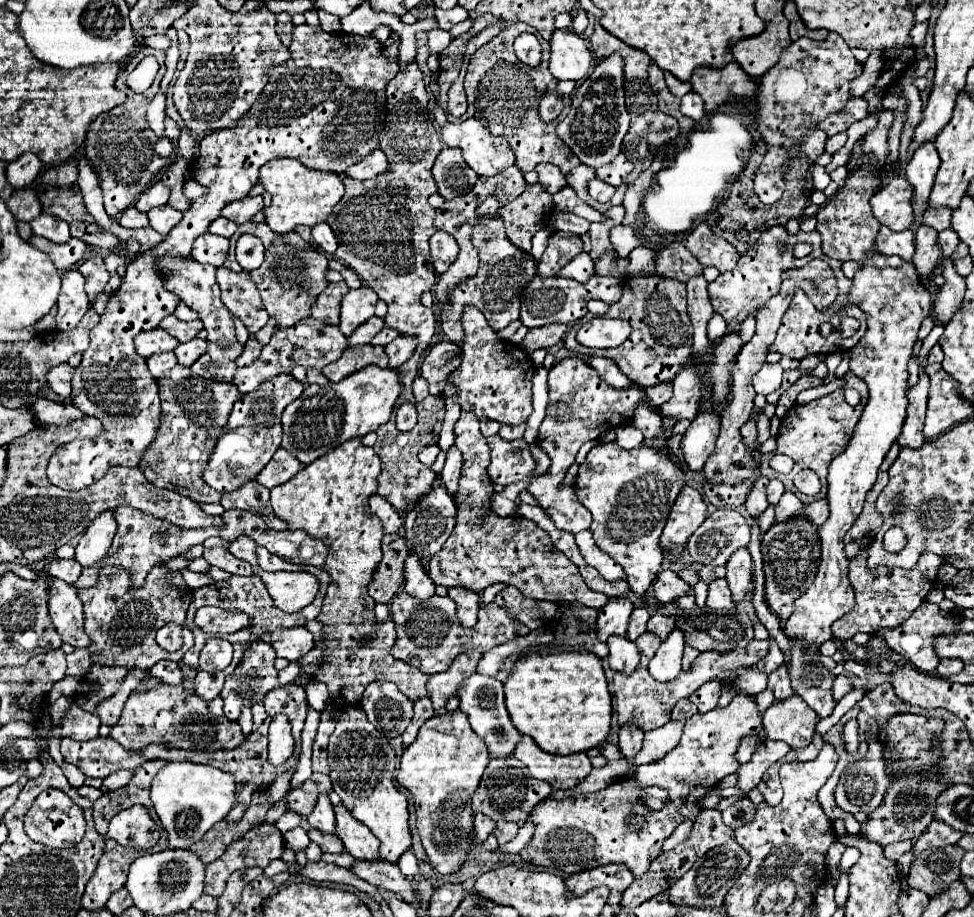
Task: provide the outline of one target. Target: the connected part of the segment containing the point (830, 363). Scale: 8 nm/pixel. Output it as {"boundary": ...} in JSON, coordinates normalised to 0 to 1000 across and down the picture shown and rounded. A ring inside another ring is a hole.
{"boundary":[[[854,385],[852,387],[848,388],[848,393],[847,396],[849,398],[850,401],[850,411],[848,411],[848,413],[846,413],[846,419],[851,419],[852,417],[854,417],[857,413],[857,405],[861,398],[861,396],[864,393],[864,386],[863,385]]]}

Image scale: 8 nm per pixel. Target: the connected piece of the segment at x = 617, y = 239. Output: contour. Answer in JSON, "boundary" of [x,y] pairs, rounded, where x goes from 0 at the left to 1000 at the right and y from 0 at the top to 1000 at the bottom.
{"boundary":[[[634,245],[628,250],[628,265],[630,265],[632,280],[645,280],[651,269],[659,267],[659,261],[651,254],[649,248]]]}

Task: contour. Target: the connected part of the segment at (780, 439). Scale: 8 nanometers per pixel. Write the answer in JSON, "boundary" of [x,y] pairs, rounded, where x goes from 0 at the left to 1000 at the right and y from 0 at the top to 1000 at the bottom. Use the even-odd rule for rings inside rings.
{"boundary":[[[873,405],[867,409],[867,413],[869,413],[869,422],[877,422],[877,424],[881,425],[884,432],[883,439],[881,439],[879,444],[873,444],[873,442],[867,437],[867,424],[862,424],[862,426],[856,426],[856,429],[852,429],[852,431],[848,431],[848,433],[842,433],[842,435],[838,435],[838,437],[832,437],[832,439],[828,439],[828,442],[815,442],[813,446],[809,446],[807,455],[805,455],[803,461],[801,461],[801,470],[799,470],[799,477],[797,477],[797,494],[803,494],[803,496],[813,498],[815,511],[813,511],[809,518],[797,516],[797,514],[793,514],[791,507],[789,507],[789,496],[782,496],[782,498],[780,498],[780,518],[782,518],[782,520],[786,520],[786,522],[801,522],[801,525],[805,527],[807,535],[813,535],[815,540],[819,540],[819,538],[817,538],[819,533],[817,533],[815,527],[813,527],[815,518],[817,518],[819,514],[823,514],[823,511],[834,511],[834,514],[842,520],[842,525],[844,525],[844,535],[842,535],[838,542],[840,542],[840,544],[846,544],[846,542],[848,542],[848,533],[850,533],[850,529],[848,529],[850,507],[852,507],[852,503],[854,503],[858,496],[862,496],[862,494],[869,490],[871,481],[873,481],[875,474],[877,474],[879,461],[881,461],[881,457],[883,457],[883,453],[885,453],[885,446],[887,446],[892,433],[889,418],[885,418],[885,415],[883,415],[881,411],[877,411]]]}

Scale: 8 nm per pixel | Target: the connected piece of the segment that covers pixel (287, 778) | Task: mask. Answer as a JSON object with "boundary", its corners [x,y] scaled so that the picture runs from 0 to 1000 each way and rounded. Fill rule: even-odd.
{"boundary":[[[300,839],[300,843],[290,843],[290,847],[285,847],[285,852],[281,852],[281,856],[277,856],[275,867],[277,867],[281,874],[287,874],[287,871],[298,863],[298,852],[300,852],[302,841],[304,841],[304,839]]]}

